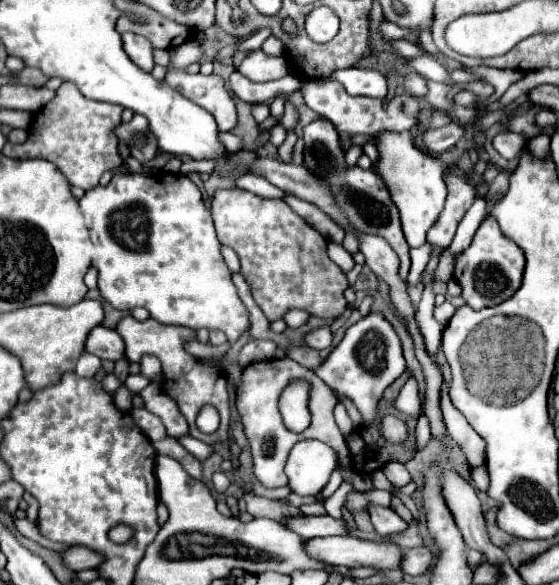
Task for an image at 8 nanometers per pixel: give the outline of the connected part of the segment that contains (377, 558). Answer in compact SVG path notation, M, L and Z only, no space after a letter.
M353 535L341 537L315 537L305 543L307 555L331 567L377 567L377 569L397 569L401 559L401 549L393 543L365 541Z

